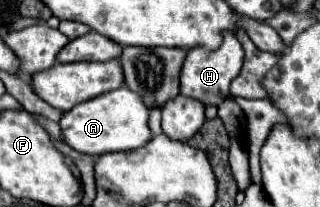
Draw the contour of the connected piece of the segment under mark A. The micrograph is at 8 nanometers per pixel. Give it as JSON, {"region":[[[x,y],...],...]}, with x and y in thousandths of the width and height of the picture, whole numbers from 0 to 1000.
{"region":[[[394,415],[350,435],[350,454],[319,454],[275,493],[238,502],[225,531],[194,551],[181,599],[194,628],[194,686],[275,754],[419,725],[450,705],[475,667],[475,638],[463,618],[463,522],[444,502],[438,464],[413,454],[413,435],[400,435]]]}

